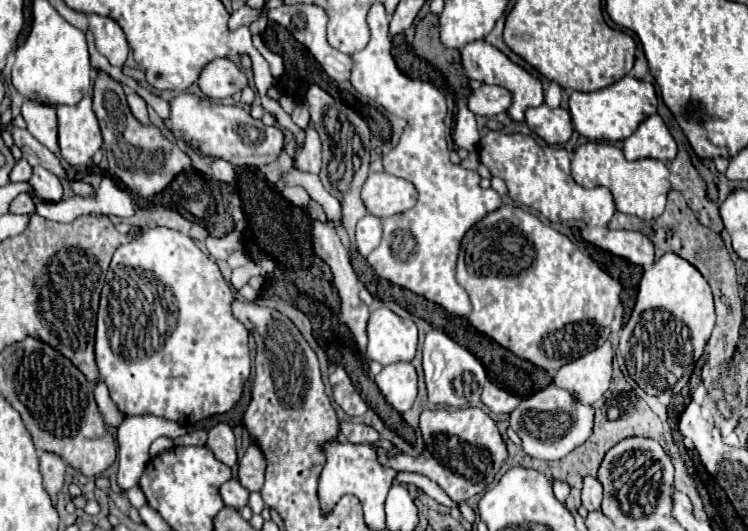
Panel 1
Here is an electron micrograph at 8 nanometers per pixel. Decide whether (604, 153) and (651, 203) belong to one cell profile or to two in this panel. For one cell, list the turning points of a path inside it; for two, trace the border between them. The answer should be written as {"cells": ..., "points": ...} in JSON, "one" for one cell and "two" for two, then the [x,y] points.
{"cells":"one","points":[[621,159]]}

